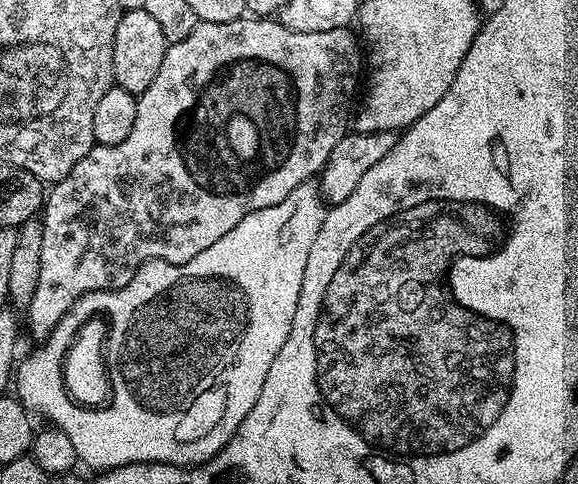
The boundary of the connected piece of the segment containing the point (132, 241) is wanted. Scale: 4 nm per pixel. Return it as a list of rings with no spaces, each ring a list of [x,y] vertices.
[[[240,18],[233,22],[205,22],[201,20],[199,25],[189,33],[189,38],[181,38],[181,42],[168,44],[165,58],[161,58],[161,70],[157,70],[157,78],[153,78],[153,83],[149,86],[149,90],[145,90],[137,98],[137,118],[133,121],[133,130],[129,130],[129,138],[125,138],[125,142],[117,142],[117,146],[96,144],[94,148],[89,150],[89,154],[85,154],[85,158],[81,158],[81,162],[77,162],[77,166],[73,166],[73,170],[69,170],[69,174],[65,174],[65,178],[61,178],[46,193],[41,213],[41,223],[44,232],[41,247],[41,274],[38,279],[36,294],[33,295],[33,300],[25,311],[25,317],[27,317],[25,328],[26,331],[27,328],[31,331],[31,336],[35,339],[35,342],[46,340],[47,335],[57,326],[57,322],[61,322],[64,314],[85,294],[90,292],[113,292],[116,288],[125,287],[133,278],[133,274],[137,274],[137,270],[142,264],[146,264],[148,260],[164,260],[170,264],[184,264],[189,262],[189,258],[197,258],[197,254],[201,254],[201,250],[209,250],[209,246],[213,246],[213,242],[217,242],[217,238],[225,238],[225,234],[229,234],[229,230],[233,230],[233,226],[237,226],[237,222],[241,222],[241,218],[245,218],[245,214],[253,214],[257,210],[265,210],[265,206],[277,206],[277,202],[281,202],[281,198],[289,198],[289,194],[293,194],[293,190],[297,190],[297,186],[308,183],[312,177],[322,172],[323,167],[327,164],[329,154],[333,154],[333,146],[337,146],[337,142],[341,142],[341,138],[347,135],[349,131],[349,121],[353,116],[351,99],[355,96],[355,71],[358,68],[360,71],[361,44],[357,39],[356,33],[350,27],[338,28],[337,30],[321,30],[317,34],[305,34],[297,30],[289,30],[275,18]]]

